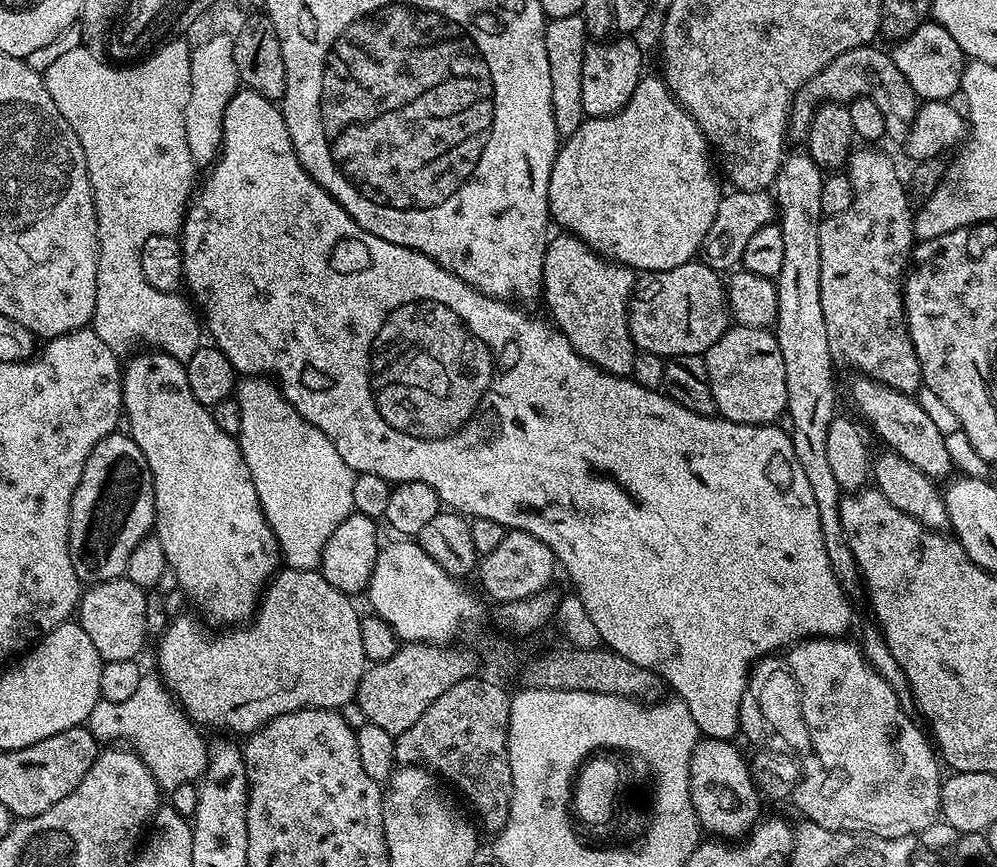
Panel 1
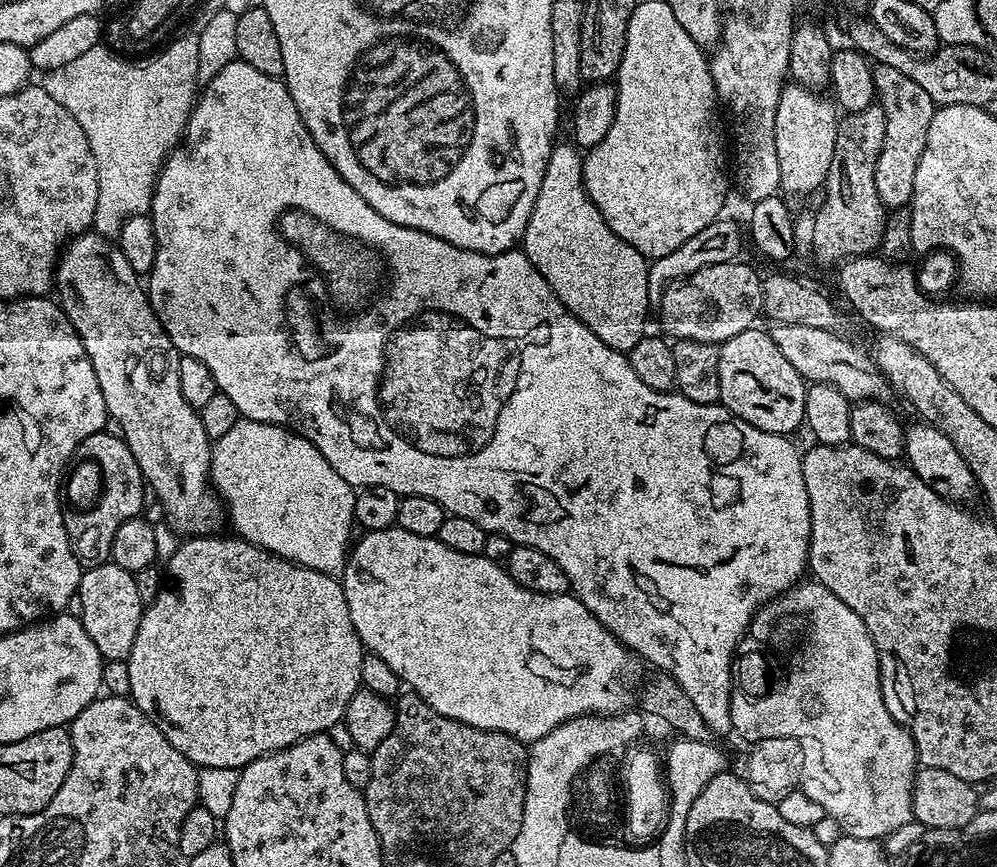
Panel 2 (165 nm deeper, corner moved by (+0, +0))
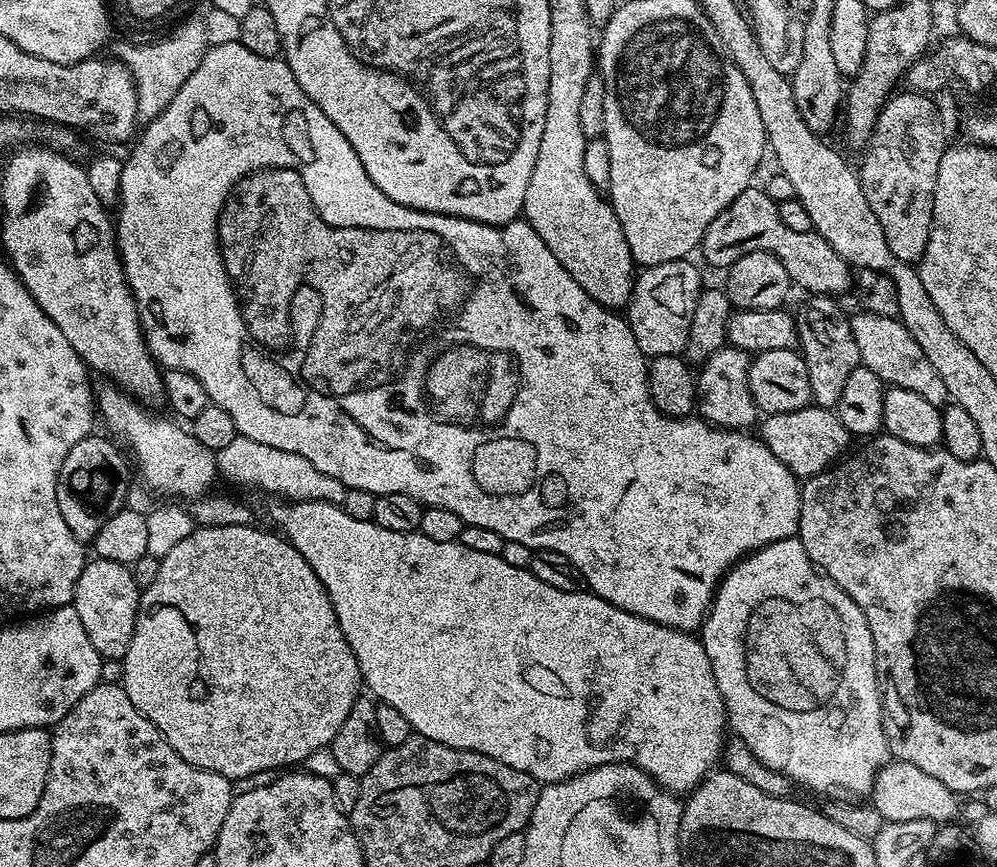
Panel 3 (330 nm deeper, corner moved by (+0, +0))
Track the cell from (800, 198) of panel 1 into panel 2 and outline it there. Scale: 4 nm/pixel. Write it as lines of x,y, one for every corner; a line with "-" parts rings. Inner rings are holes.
795,82
785,83
774,114
774,146
778,150
781,193
823,189
834,158
837,127
838,112
827,95
812,92

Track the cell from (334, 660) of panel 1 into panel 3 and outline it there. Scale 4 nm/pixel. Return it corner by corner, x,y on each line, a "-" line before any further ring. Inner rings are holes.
244,523
196,526
188,537
182,538
165,557
160,558
154,582
141,591
134,638
130,638
130,650
126,650
123,658
122,687
136,709
162,733
170,746
174,746
183,760
202,770
222,774
231,781
244,779
258,771
275,773
303,765
314,750
331,745
338,734
338,726
342,726
342,722
346,722
346,714
350,714
350,706
354,706
354,702
362,696
360,667
354,658
354,650
350,650
350,642
346,642
346,634
342,634
342,626
338,626
334,606
318,574
310,570
310,562
306,562
306,558
302,558
302,554
298,554
298,550
294,550
283,535
275,531
263,532

